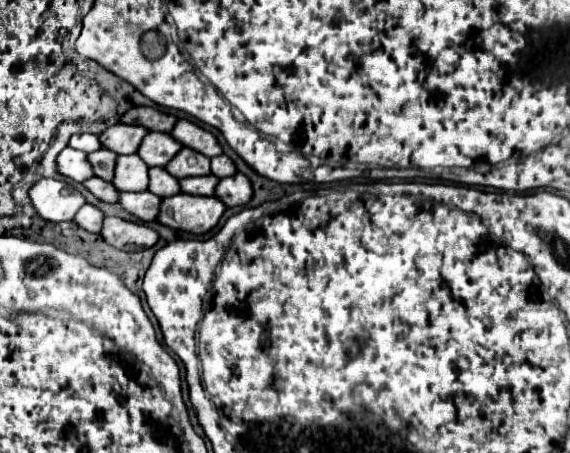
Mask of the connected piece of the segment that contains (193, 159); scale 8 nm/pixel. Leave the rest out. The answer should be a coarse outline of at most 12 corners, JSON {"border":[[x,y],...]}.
{"border":[[183,148],[165,168],[175,178],[211,174],[211,160]]}

